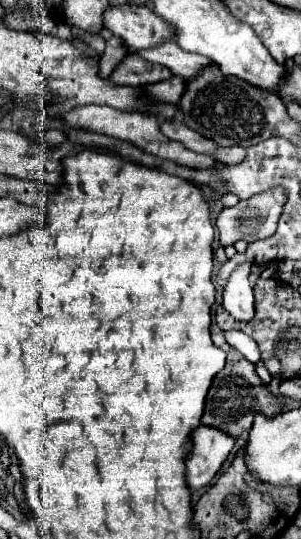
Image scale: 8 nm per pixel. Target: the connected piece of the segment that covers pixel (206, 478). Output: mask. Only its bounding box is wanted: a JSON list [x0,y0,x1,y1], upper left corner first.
[185,426,235,490]

